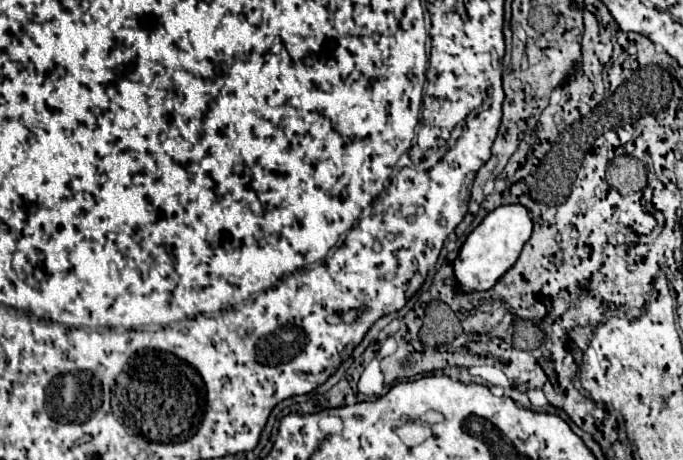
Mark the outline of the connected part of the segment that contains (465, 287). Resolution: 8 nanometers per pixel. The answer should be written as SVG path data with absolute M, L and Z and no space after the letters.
M509 204L509 206L499 206L497 210L489 212L485 220L467 236L457 260L453 262L453 272L455 272L455 290L457 292L483 292L493 288L499 278L511 270L523 250L523 244L529 240L533 230L529 210L519 204Z

